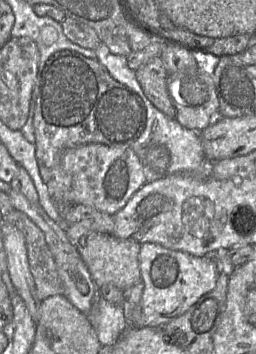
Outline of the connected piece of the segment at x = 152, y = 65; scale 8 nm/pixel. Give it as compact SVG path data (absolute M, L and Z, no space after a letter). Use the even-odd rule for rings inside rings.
M160 57L151 59L147 64L135 71L144 94L159 111L169 118L175 119L176 109L167 91L168 71Z

